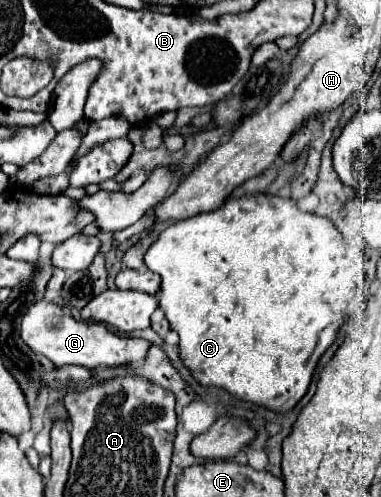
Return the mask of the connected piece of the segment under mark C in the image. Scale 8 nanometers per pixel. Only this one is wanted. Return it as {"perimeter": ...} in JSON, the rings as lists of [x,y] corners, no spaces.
{"perimeter":[[[253,194],[245,198],[227,198],[225,204],[213,212],[199,214],[187,220],[179,220],[165,228],[161,236],[153,242],[153,246],[145,254],[145,264],[151,272],[161,276],[161,300],[159,308],[165,312],[165,318],[181,338],[179,342],[179,356],[183,366],[191,372],[191,376],[203,388],[223,388],[235,400],[245,400],[257,406],[265,406],[273,412],[285,414],[295,408],[295,404],[305,396],[317,360],[321,354],[331,346],[335,334],[343,322],[343,310],[347,302],[355,296],[355,262],[347,258],[347,244],[343,242],[339,230],[333,226],[331,220],[323,216],[315,216],[309,212],[301,212],[291,198],[277,198],[271,194]]]}

